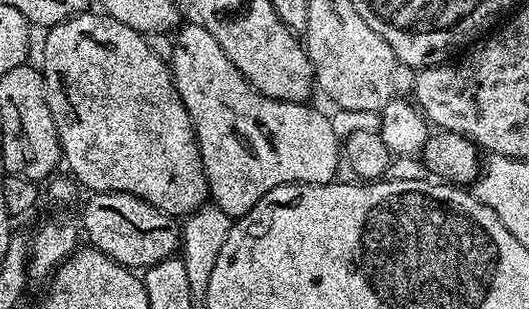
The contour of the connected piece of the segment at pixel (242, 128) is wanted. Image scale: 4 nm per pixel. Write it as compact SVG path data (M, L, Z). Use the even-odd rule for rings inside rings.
M196 21L178 26L173 41L173 84L193 122L210 200L230 217L240 217L271 189L288 183L332 183L337 179L339 140L328 114L309 107L308 102L288 103L260 95L227 61L219 41Z

